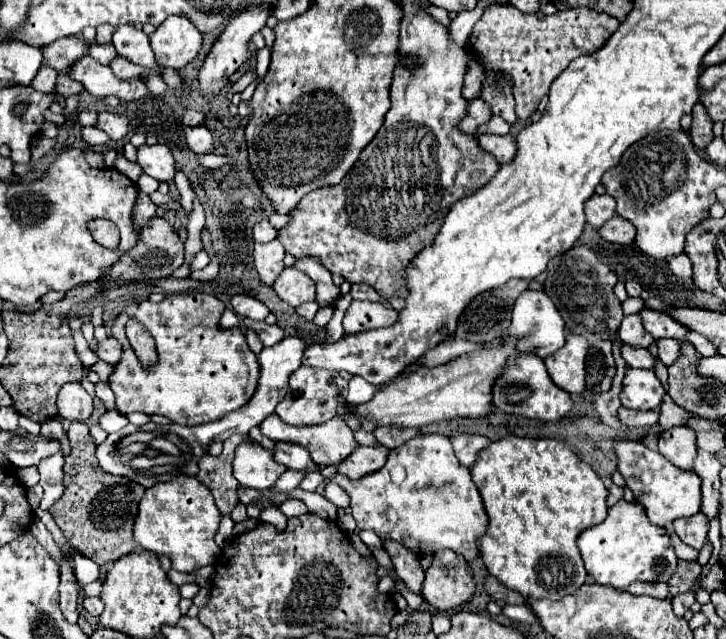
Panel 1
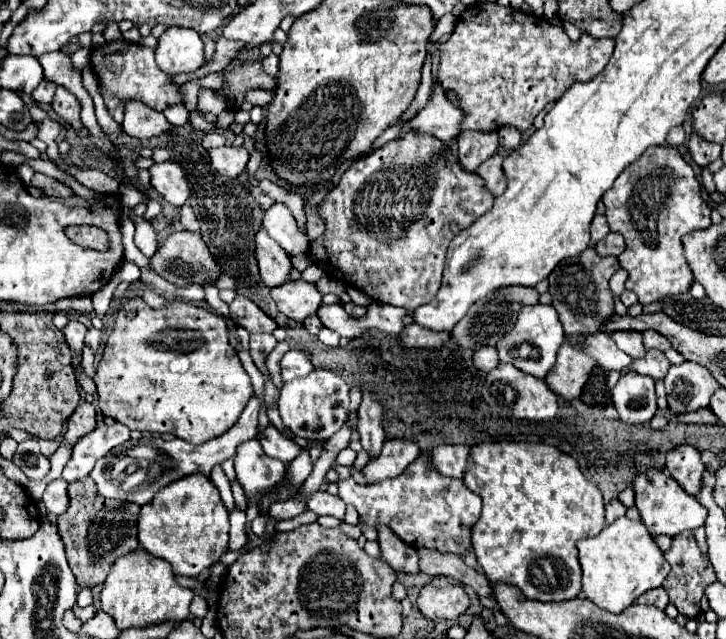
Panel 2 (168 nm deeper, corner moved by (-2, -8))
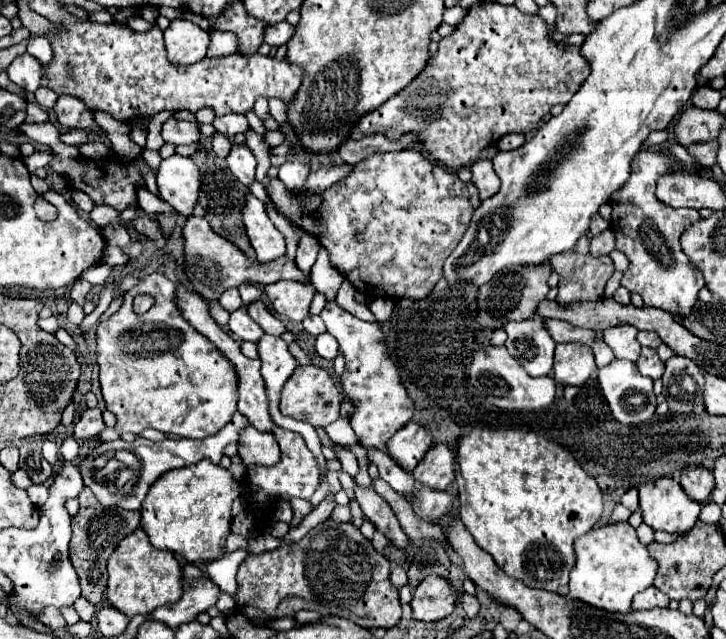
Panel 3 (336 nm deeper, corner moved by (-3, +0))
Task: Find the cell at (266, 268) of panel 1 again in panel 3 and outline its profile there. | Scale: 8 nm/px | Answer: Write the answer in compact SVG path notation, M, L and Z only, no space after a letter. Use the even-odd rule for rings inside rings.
M253 194L247 196L247 204L243 208L243 222L259 262L271 262L285 254L283 234L273 226L263 202Z

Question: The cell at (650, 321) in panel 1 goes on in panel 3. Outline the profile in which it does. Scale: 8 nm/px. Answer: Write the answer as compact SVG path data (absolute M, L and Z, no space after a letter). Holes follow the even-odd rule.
M639 332L637 340L641 342L641 346L649 346L649 348L657 348L661 344L659 334L655 334L655 332Z

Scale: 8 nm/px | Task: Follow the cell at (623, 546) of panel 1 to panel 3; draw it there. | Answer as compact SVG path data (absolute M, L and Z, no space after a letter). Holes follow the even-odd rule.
M615 522L593 528L575 540L575 554L577 564L571 570L569 596L611 612L625 614L631 610L631 598L653 584L659 568L647 546L639 542L637 532L629 522Z

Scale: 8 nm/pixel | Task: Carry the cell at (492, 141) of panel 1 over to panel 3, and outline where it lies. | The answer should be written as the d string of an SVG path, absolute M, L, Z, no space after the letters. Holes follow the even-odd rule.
M479 158L471 166L471 172L473 172L473 184L479 188L481 200L491 198L499 190L501 182L499 182L499 178L497 178L497 174L493 170L493 162L489 158Z

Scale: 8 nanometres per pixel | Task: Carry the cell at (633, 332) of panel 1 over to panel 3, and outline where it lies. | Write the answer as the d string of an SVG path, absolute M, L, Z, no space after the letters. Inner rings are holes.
M615 326L603 330L603 340L615 352L615 358L637 362L641 354L641 344L637 342L637 328L635 326Z

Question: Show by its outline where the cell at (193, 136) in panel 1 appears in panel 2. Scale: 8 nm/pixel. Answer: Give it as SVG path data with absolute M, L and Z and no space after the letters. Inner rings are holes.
M222 146L210 150L208 154L210 154L212 168L226 178L238 178L246 170L246 164L250 160L250 152L244 146L242 148Z

